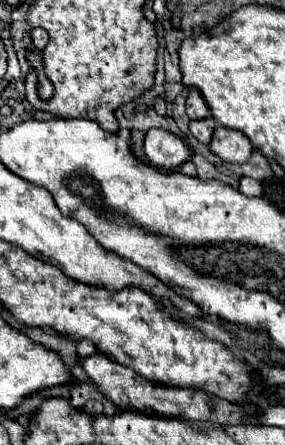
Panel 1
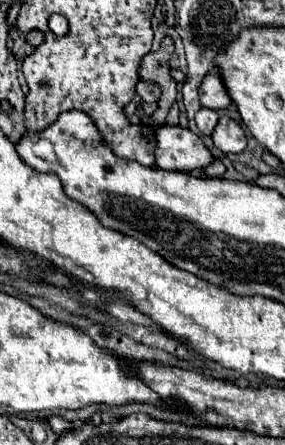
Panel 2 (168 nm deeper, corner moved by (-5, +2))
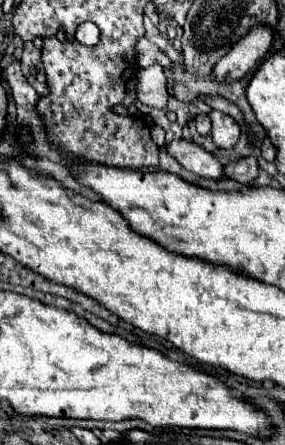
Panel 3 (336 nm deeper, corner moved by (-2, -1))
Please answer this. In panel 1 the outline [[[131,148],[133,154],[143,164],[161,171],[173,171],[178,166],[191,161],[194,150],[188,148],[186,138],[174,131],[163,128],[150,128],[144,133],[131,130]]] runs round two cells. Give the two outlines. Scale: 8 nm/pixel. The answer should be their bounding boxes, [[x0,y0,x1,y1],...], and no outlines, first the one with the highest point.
[[144,128,194,171],[131,130,153,166]]

